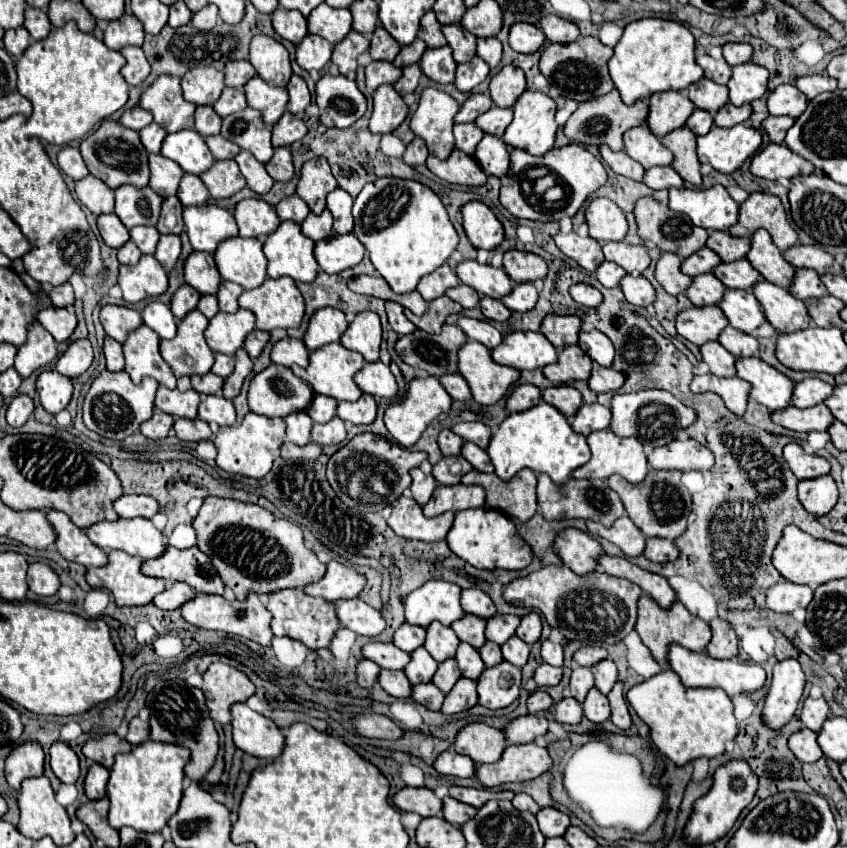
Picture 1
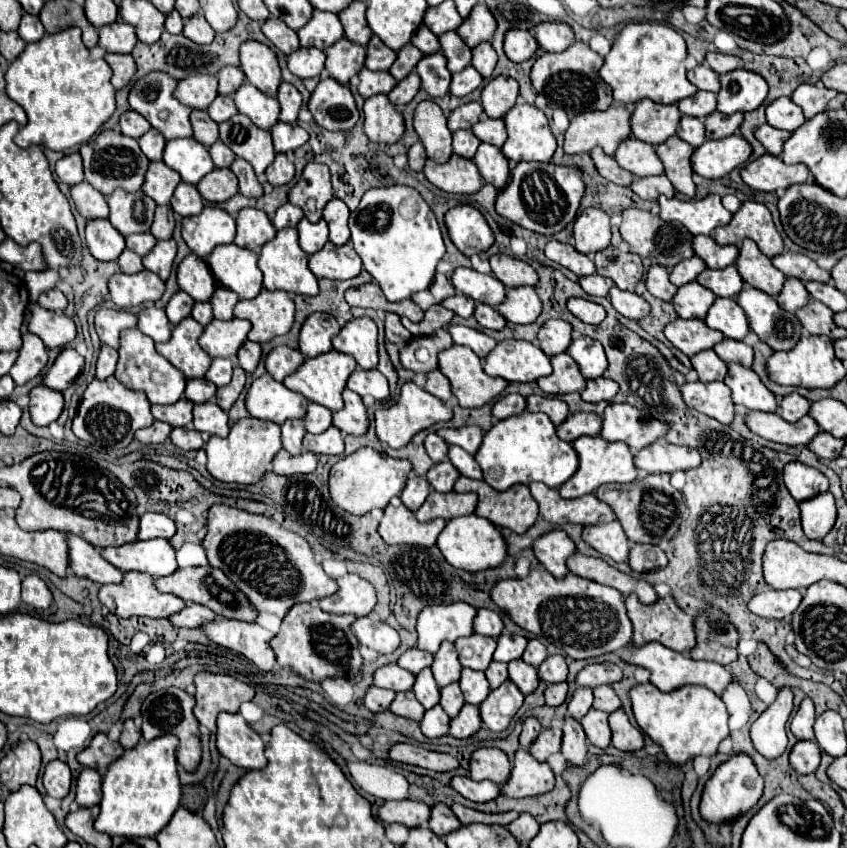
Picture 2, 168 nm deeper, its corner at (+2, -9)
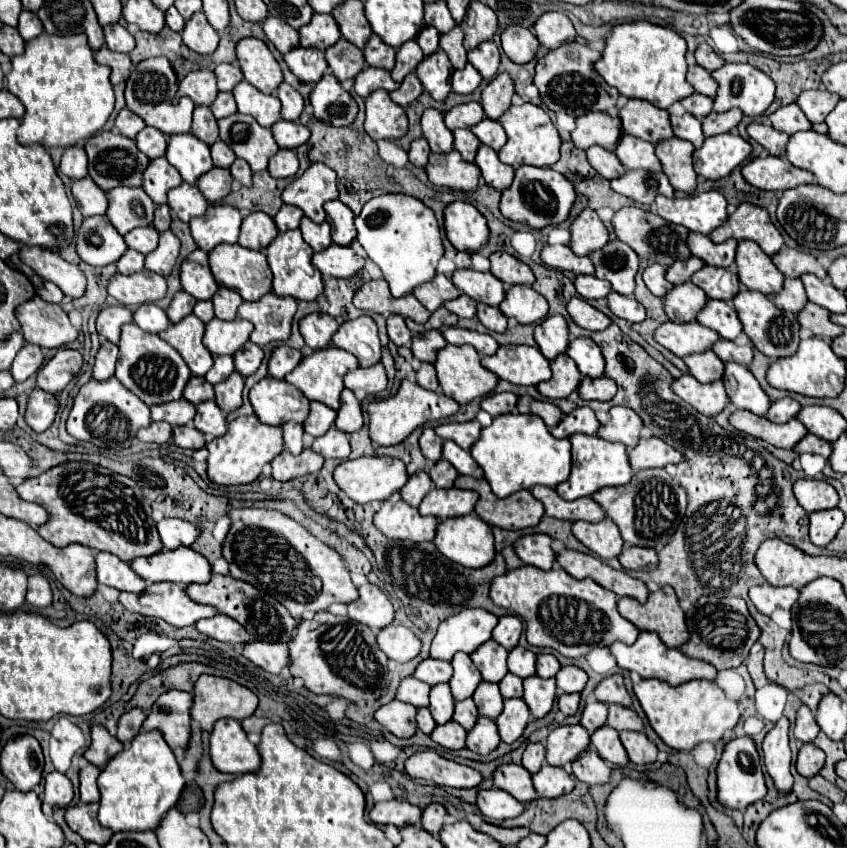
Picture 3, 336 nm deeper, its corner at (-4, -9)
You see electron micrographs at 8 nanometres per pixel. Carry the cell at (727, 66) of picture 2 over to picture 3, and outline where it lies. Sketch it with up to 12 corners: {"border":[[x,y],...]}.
{"border":[[707,43],[697,45],[695,61],[715,71],[725,61]]}

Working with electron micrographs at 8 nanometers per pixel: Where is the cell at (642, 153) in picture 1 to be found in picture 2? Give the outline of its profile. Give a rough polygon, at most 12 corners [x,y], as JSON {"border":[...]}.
{"border":[[627,137],[615,161],[637,177],[663,173],[655,147]]}

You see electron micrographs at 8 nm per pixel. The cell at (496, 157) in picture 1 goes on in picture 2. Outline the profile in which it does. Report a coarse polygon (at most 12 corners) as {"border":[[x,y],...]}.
{"border":[[481,143],[473,161],[485,183],[497,189],[509,179],[499,147]]}

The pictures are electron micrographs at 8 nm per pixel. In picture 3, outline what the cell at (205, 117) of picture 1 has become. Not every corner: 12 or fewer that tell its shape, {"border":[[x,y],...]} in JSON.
{"border":[[195,107],[191,133],[207,145],[219,139],[209,107]]}

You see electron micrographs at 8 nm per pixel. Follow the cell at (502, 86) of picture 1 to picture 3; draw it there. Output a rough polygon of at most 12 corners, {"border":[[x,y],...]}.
{"border":[[499,73],[481,93],[489,119],[499,119],[515,95],[507,73]]}

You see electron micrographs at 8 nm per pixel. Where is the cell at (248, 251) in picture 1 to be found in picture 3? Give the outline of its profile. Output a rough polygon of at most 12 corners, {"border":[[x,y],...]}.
{"border":[[241,245],[209,251],[217,285],[259,301],[271,291],[263,251]]}

